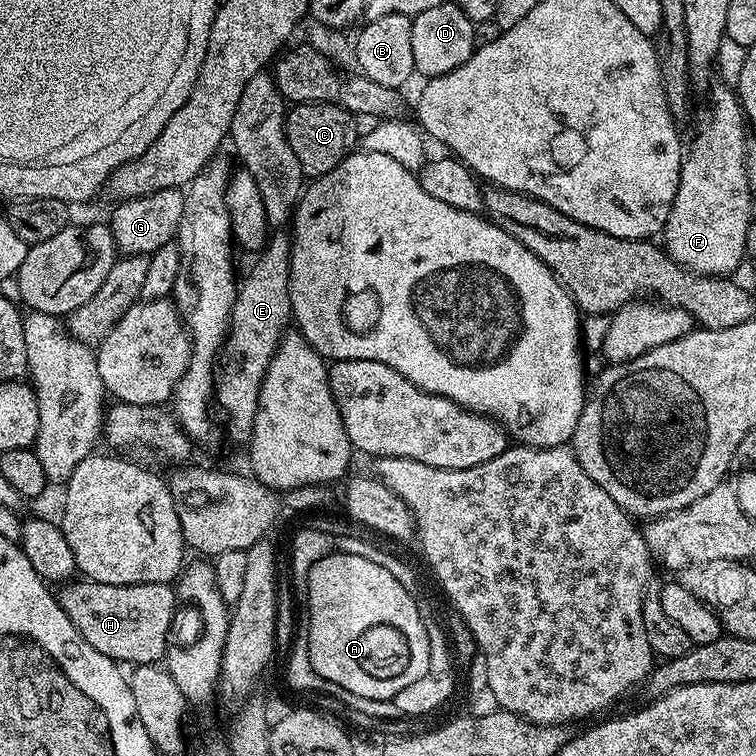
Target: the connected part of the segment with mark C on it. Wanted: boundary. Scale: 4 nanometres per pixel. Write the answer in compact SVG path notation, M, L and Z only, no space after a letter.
M292 104L284 118L284 129L290 150L294 150L298 166L308 178L330 174L358 144L354 116L336 104Z

